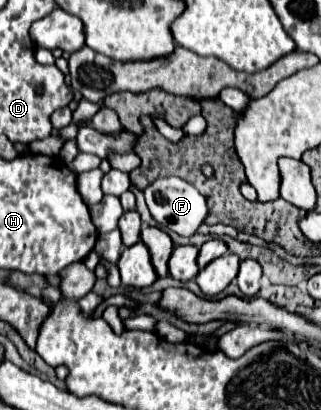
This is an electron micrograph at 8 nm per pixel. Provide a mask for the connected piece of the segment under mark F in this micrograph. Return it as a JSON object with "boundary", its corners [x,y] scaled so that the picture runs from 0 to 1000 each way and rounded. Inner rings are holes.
{"boundary":[[[498,432],[486,437],[467,456],[449,461],[449,480],[455,480],[455,500],[474,520],[474,529],[517,559],[567,573],[567,578],[598,578],[617,554],[642,539],[648,524],[648,500],[642,485],[623,476],[623,466],[592,451],[586,441],[561,437],[561,432]]]}

